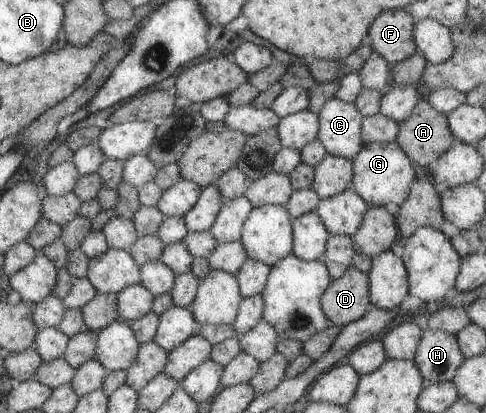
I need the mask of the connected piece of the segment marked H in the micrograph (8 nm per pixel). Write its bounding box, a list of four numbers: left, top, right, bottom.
[412,328,463,387]

